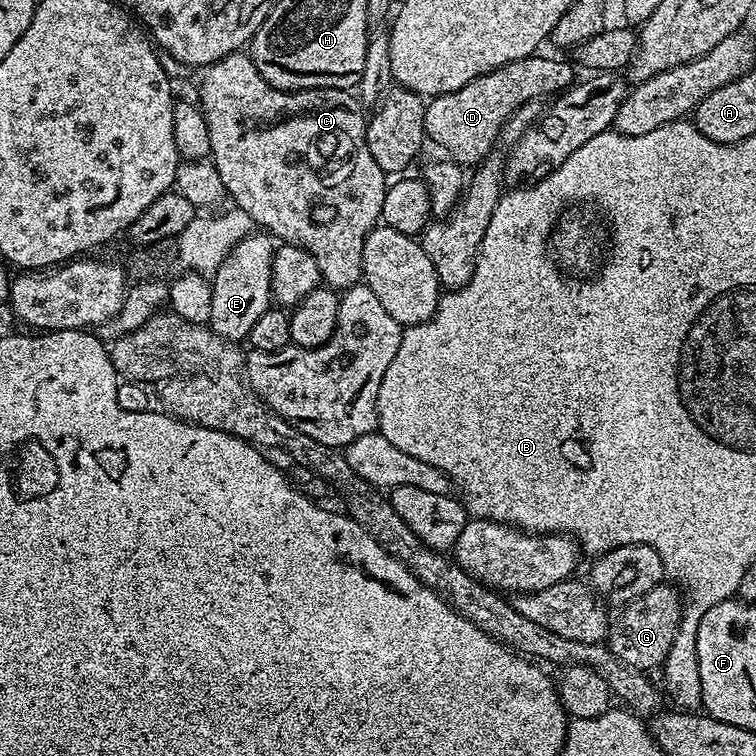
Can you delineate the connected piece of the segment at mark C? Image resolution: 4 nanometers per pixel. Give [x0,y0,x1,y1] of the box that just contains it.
[198,51,386,290]

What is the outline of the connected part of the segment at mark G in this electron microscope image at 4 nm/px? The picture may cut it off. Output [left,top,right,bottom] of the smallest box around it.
[606,582,684,673]

